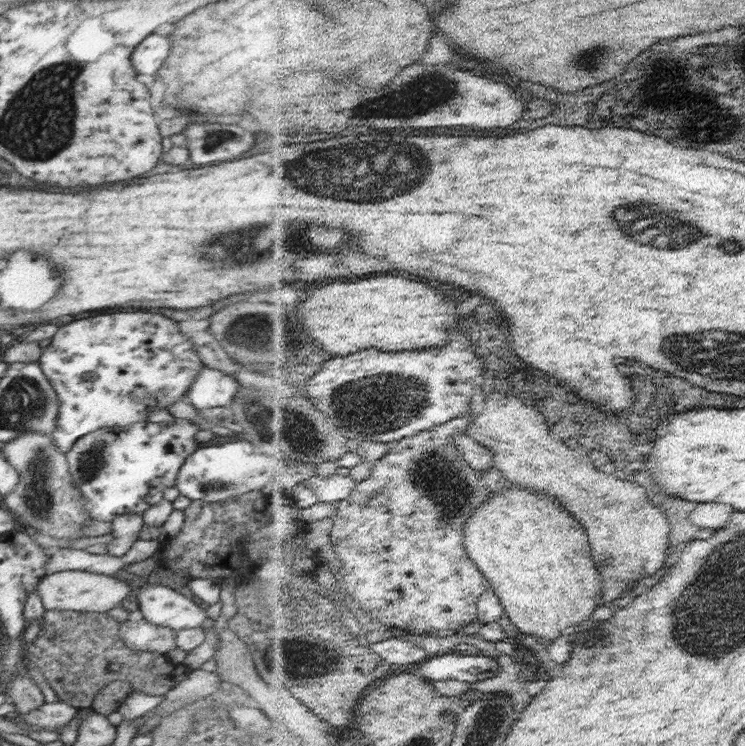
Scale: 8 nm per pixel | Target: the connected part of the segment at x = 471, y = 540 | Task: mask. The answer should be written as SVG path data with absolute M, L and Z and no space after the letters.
M509 483L509 487L504 489L504 494L500 495L497 490L494 490L494 494L488 498L488 502L482 508L478 509L477 513L473 514L472 518L468 520L466 530L465 542L467 543L468 552L478 563L480 570L485 572L488 580L491 582L491 586L502 599L506 614L522 633L536 635L549 643L556 638L560 638L568 626L574 626L574 624L580 626L582 622L588 622L588 620L594 619L597 610L605 603L605 579L600 572L599 566L596 564L591 538L586 528L584 528L584 524L576 518L576 515L571 513L571 510L564 508L562 502L556 500L556 497L548 493L541 493L534 489L525 489L523 486Z

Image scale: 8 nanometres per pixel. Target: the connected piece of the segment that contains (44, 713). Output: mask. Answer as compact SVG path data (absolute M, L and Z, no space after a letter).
M66 702L44 703L30 712L30 716L19 716L27 724L39 726L40 729L63 728L75 716L77 709L67 706Z

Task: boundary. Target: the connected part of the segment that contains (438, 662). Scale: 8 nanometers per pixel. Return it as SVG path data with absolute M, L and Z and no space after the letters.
M452 653L434 655L424 661L415 673L431 680L463 680L472 683L494 678L502 669L496 656Z

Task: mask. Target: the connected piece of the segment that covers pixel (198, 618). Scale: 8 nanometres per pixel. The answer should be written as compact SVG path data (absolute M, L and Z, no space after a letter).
M173 585L144 586L136 598L144 619L156 626L184 630L203 624L205 611Z

